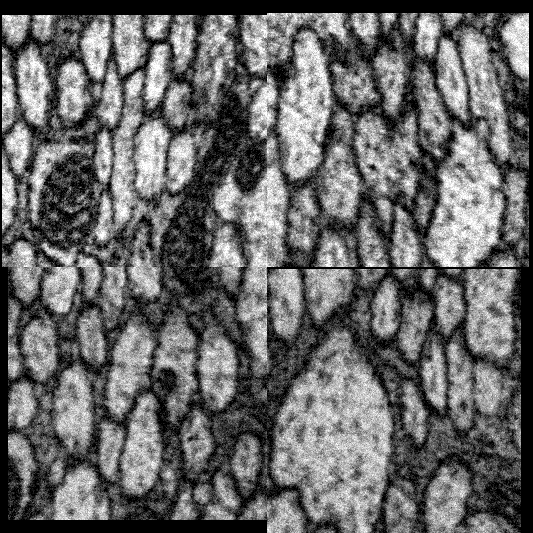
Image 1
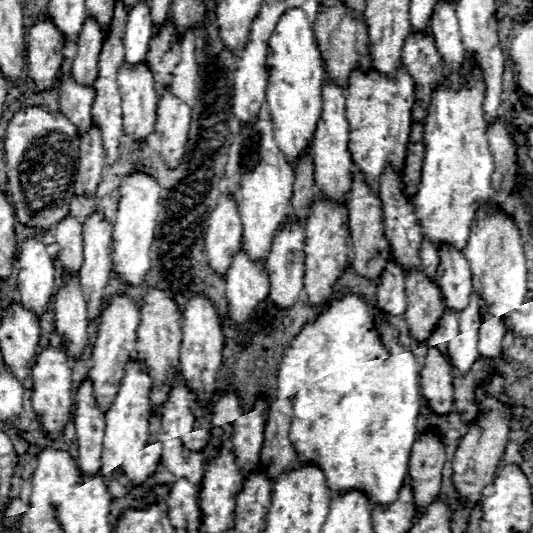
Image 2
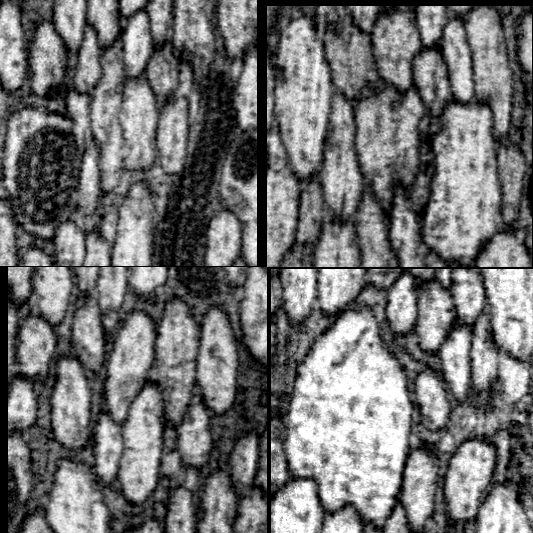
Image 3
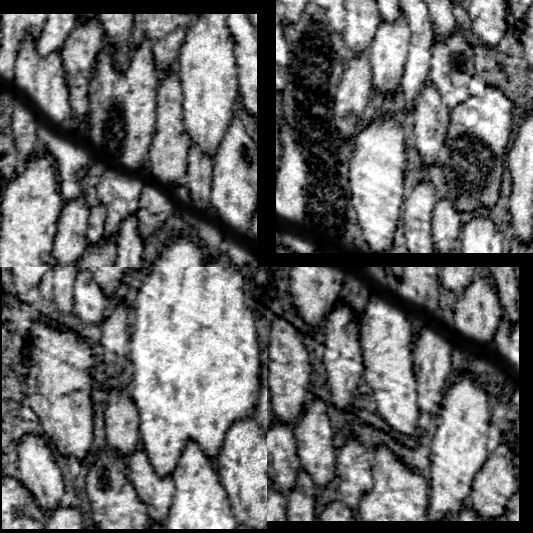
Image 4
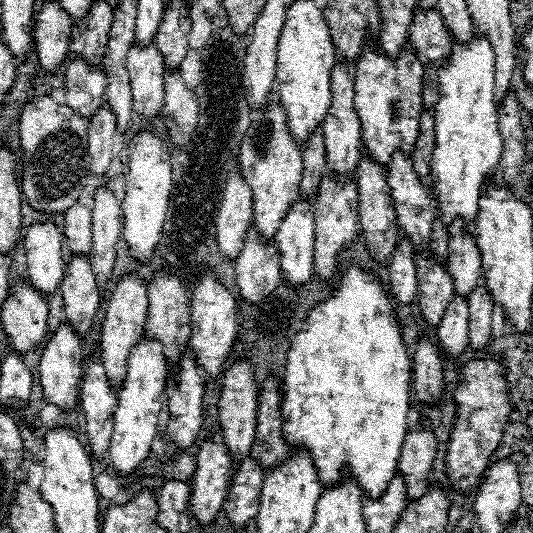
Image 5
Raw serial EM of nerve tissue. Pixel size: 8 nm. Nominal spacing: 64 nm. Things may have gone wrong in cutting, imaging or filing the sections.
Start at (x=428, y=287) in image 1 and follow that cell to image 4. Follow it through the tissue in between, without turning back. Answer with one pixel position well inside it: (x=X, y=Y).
(x=97, y=214)

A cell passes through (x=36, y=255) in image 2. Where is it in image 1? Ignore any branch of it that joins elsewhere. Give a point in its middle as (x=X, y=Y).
(x=62, y=280)

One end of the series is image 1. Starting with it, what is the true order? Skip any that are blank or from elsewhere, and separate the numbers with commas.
1, 3, 2, 5, 4

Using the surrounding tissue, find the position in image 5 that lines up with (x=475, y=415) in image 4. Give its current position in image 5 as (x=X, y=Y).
(x=54, y=444)

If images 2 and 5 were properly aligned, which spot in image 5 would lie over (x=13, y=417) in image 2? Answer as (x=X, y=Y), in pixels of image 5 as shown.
(x=23, y=413)

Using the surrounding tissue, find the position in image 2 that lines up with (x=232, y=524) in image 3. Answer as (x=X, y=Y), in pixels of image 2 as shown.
(x=235, y=520)

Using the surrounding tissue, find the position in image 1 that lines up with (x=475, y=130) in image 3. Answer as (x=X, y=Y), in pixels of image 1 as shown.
(x=474, y=135)

